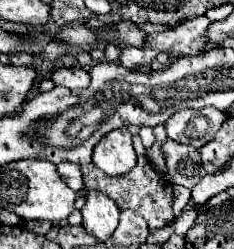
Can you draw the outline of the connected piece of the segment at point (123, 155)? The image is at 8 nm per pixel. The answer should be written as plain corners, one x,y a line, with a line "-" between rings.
127,127
109,131
101,143
95,145
93,163
107,175
125,175
135,167
137,155

